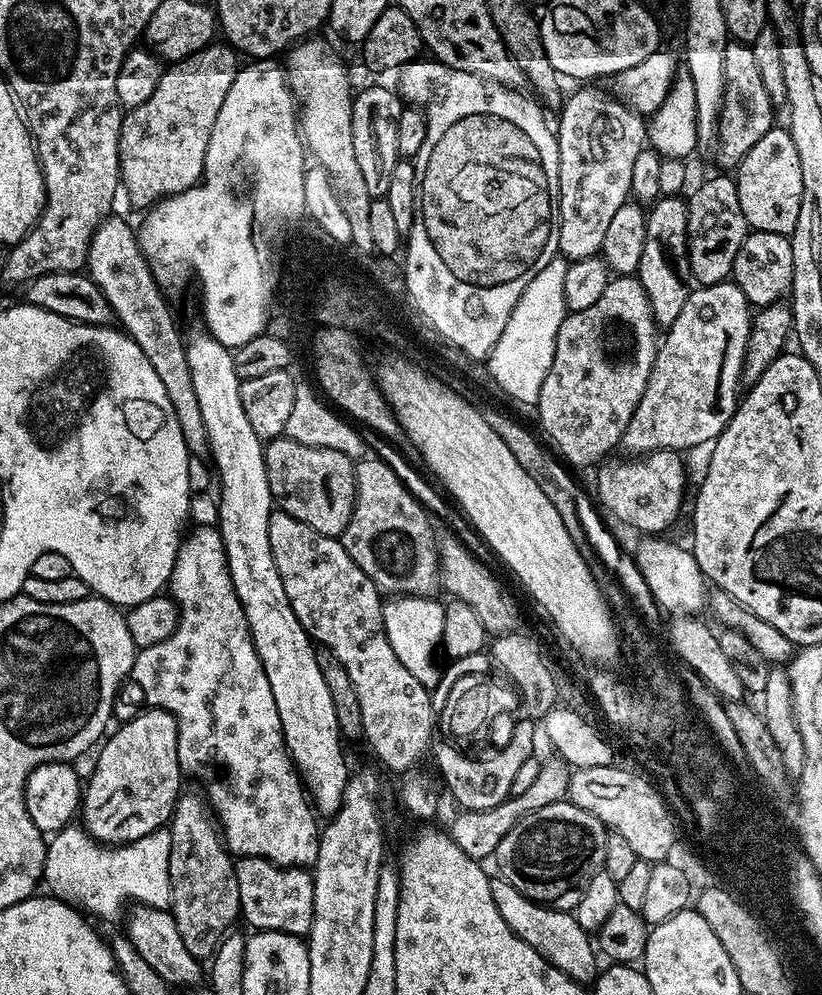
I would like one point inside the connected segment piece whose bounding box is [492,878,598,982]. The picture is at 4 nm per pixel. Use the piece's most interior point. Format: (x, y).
(554, 933)

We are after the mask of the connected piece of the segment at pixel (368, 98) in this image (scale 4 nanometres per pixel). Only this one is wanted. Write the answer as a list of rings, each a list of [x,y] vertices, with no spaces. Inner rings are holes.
[[[372,84],[355,93],[352,97],[352,133],[354,134],[354,150],[358,158],[358,166],[362,166],[362,178],[366,181],[366,190],[370,190],[373,198],[387,197],[390,186],[390,174],[394,174],[394,166],[401,159],[398,150],[398,120],[405,101],[400,99],[399,91],[383,88],[380,84]]]

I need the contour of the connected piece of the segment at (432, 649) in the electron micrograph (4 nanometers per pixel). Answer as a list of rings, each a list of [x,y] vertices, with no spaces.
[[[399,596],[389,599],[384,606],[384,629],[398,662],[422,682],[422,686],[432,690],[439,683],[442,664],[436,661],[436,652],[441,651],[442,622],[444,621],[444,604],[439,599],[425,596]]]

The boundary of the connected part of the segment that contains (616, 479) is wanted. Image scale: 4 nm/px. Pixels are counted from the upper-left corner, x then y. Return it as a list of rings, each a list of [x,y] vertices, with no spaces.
[[[661,450],[649,452],[643,458],[632,458],[629,464],[612,464],[609,468],[599,469],[600,477],[596,480],[596,488],[600,491],[600,500],[621,520],[632,528],[644,532],[640,534],[662,534],[666,528],[680,516],[680,507],[684,504],[684,487],[688,484],[688,476],[684,473],[684,460],[679,451]]]

